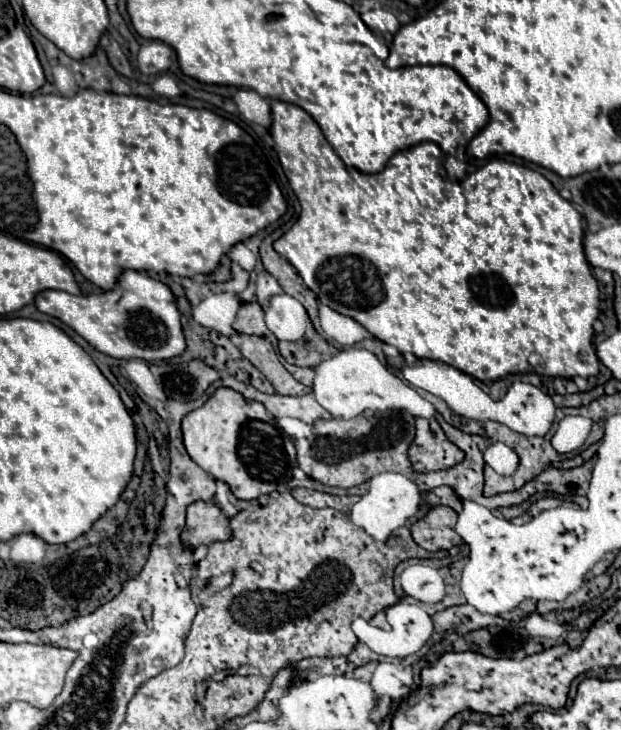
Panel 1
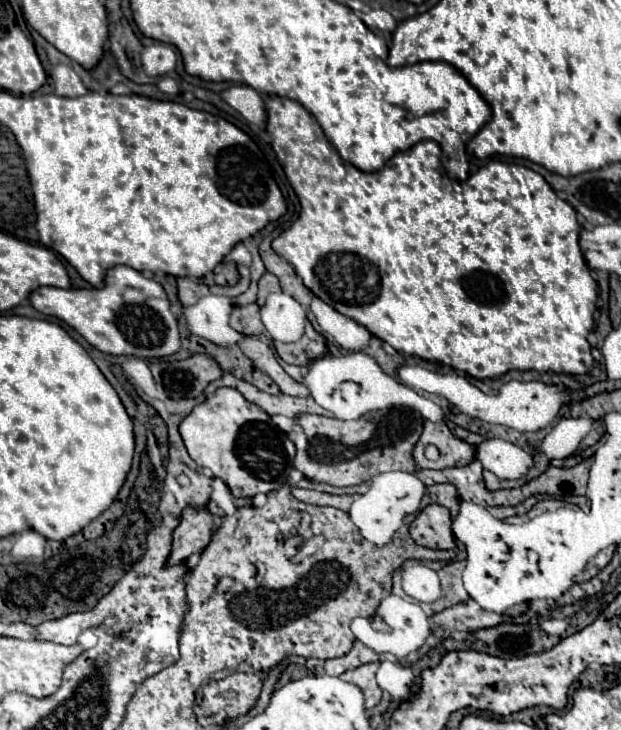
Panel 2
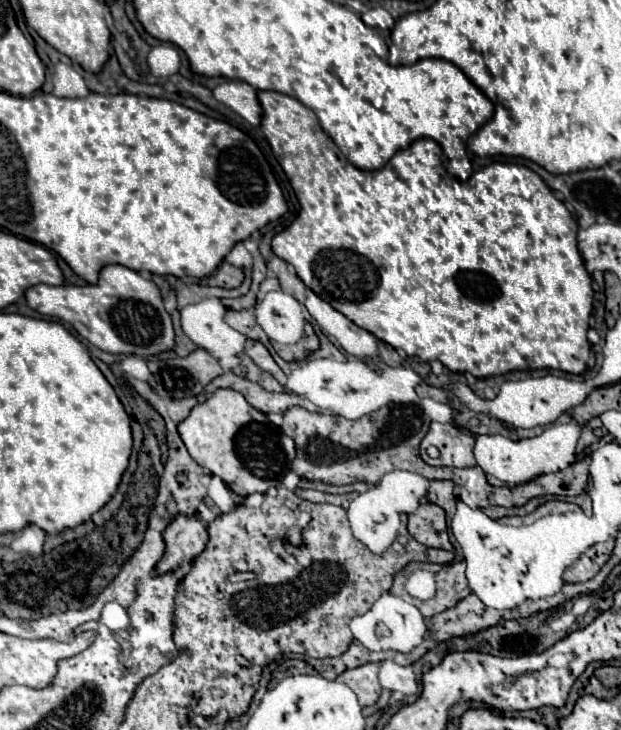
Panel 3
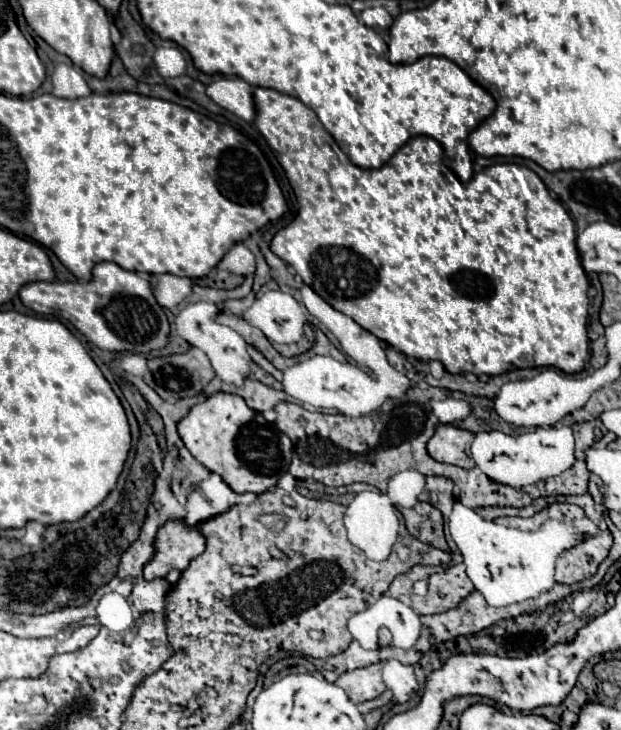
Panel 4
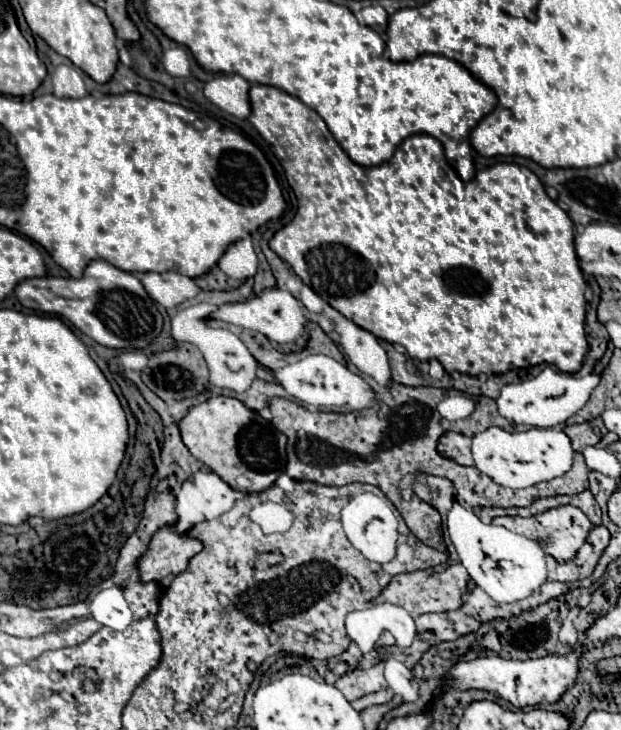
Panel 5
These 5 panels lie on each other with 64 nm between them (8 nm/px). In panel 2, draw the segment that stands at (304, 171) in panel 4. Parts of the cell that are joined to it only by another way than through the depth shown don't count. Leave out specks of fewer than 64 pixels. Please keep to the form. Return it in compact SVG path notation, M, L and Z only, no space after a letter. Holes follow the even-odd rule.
M264 96L264 102L268 110L266 130L272 136L272 148L302 206L300 218L272 242L272 248L296 268L296 274L304 280L306 288L310 288L322 302L332 306L336 312L356 320L372 336L388 342L398 352L418 356L428 362L446 364L478 380L502 376L508 370L538 370L538 372L560 372L560 374L576 374L576 376L584 376L592 372L594 358L592 358L592 346L588 344L588 334L592 332L594 326L594 310L598 300L596 282L590 276L590 268L586 266L584 254L578 244L580 224L574 208L562 198L558 198L556 192L550 188L550 184L538 172L520 164L506 164L494 160L482 166L468 180L454 184L454 180L444 176L444 168L440 164L440 146L432 140L422 140L412 148L394 154L388 166L378 172L362 172L340 158L336 148L324 136L316 118L302 104L280 96Z

